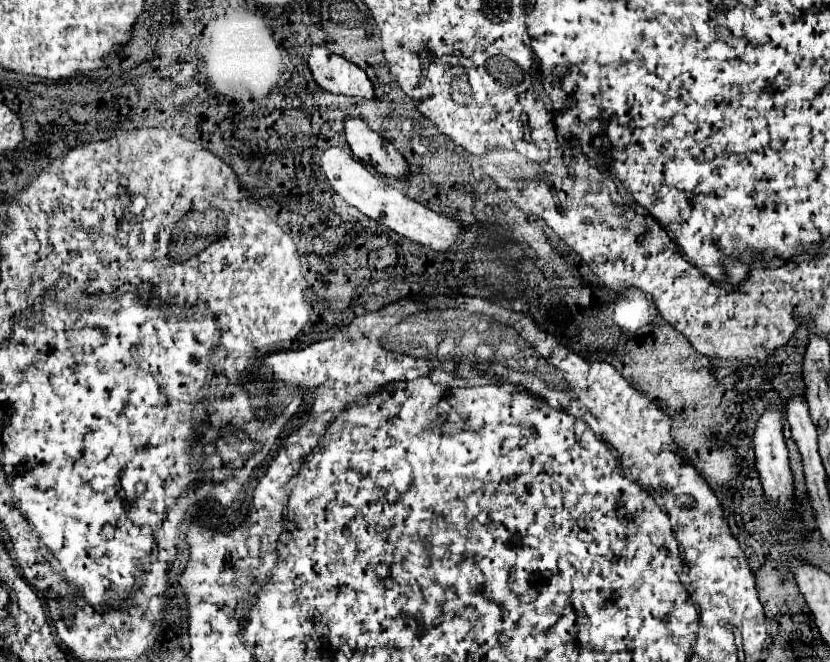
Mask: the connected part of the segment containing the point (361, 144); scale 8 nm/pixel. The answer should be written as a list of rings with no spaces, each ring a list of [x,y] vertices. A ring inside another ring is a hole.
[[[350,118],[346,120],[346,140],[356,158],[376,168],[388,178],[406,178],[408,162],[404,156],[380,134],[370,130],[364,120]]]

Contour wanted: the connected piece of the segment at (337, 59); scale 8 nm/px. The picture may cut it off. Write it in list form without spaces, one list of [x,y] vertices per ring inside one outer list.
[[[312,46],[310,58],[308,58],[310,70],[314,74],[314,80],[332,94],[344,94],[344,96],[356,96],[362,100],[374,100],[374,86],[366,72],[358,68],[356,64],[344,60],[342,56],[336,56],[328,52],[324,46]]]

